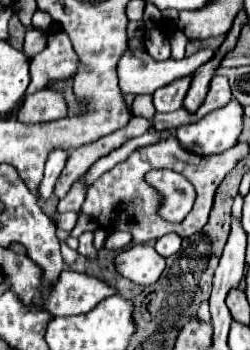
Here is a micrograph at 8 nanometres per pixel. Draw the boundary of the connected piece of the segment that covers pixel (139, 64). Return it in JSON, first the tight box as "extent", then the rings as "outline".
{"extent":[117,47,213,93],"outline":[[[127,47],[117,63],[119,87],[125,93],[153,93],[183,75],[195,73],[203,63],[211,61],[213,55],[211,49],[201,49],[181,61],[155,61],[145,47]]]}

